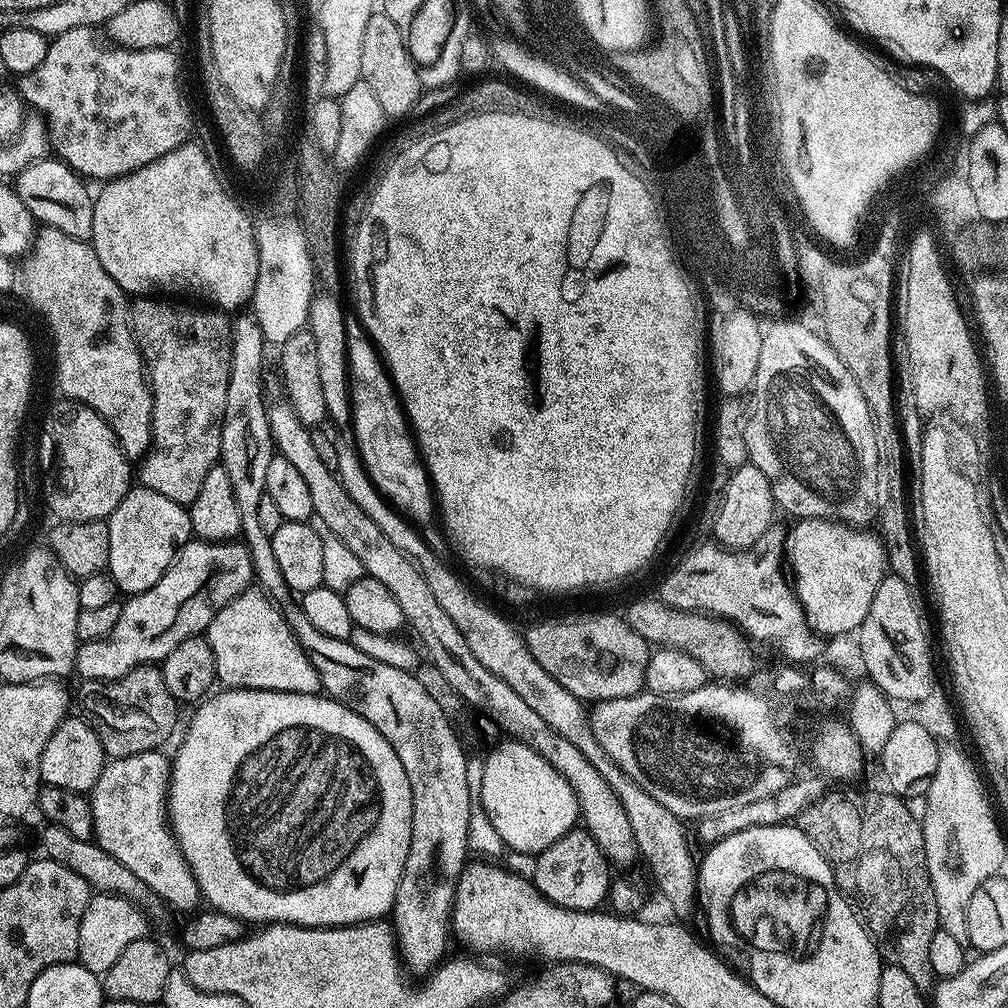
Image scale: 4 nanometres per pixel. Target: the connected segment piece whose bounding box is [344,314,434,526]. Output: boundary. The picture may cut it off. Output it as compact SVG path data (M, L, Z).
M352 314L345 319L346 350L348 351L348 390L350 393L350 428L355 435L356 449L360 454L361 462L368 472L369 478L381 496L413 525L428 524L434 512L434 489L432 481L425 468L419 447L414 439L414 433L405 416L399 396L396 395L396 386L392 383L388 369L372 343L368 331L360 323L359 315Z

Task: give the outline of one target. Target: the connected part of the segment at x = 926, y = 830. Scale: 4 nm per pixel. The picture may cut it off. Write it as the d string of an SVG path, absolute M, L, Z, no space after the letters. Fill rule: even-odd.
M950 718L942 719L933 727L938 744L938 761L935 774L924 795L924 812L921 811L923 837L926 840L927 869L930 870L931 885L934 886L935 901L938 903L940 926L958 942L969 945L969 906L974 891L992 876L1001 873L1006 860L1006 844L994 818L984 786L967 752L960 742L957 726Z

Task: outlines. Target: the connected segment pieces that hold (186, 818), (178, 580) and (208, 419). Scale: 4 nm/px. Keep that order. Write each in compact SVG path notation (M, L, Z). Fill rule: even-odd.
M230 688L220 690L209 695L207 699L199 705L200 708L192 716L192 721L188 724L188 729L184 732L184 737L180 740L180 745L176 748L176 757L173 755L170 760L170 779L168 781L168 797L166 799L166 816L170 821L172 835L180 844L180 849L184 855L184 860L190 866L194 878L200 887L200 895L205 901L209 900L211 907L217 912L225 912L231 916L236 916L239 920L251 922L256 926L267 926L269 924L296 924L299 928L343 928L354 924L366 924L379 921L387 917L392 911L392 903L398 890L398 882L402 874L402 866L406 862L406 854L410 850L410 818L412 817L412 795L410 794L410 782L406 778L406 770L402 770L402 762L398 762L398 754L394 754L394 746L362 718L354 710L350 710L344 704L340 704L334 699L324 694L311 696L310 694L294 694L293 692L275 692L274 690L258 690L257 688Z
M191 539L176 555L176 561L158 578L150 590L140 592L136 596L128 596L122 603L122 614L110 630L110 634L101 640L85 640L77 647L75 675L85 680L117 680L140 664L156 664L163 662L178 646L178 642L186 642L186 638L207 633L210 622L238 594L242 594L253 583L252 559L248 549L240 542L209 542Z
M136 298L130 304L130 319L132 321L132 335L136 338L136 345L140 348L140 355L144 358L146 380L152 389L152 447L145 452L138 464L138 480L150 492L162 494L177 506L190 506L194 498L198 498L198 490L202 490L202 482L206 482L206 474L217 467L220 459L220 443L222 442L222 422L226 414L226 388L230 386L230 368L232 366L232 327L233 321L227 320L223 311L215 307L205 307L205 312L195 312L184 304L171 304L168 298Z

